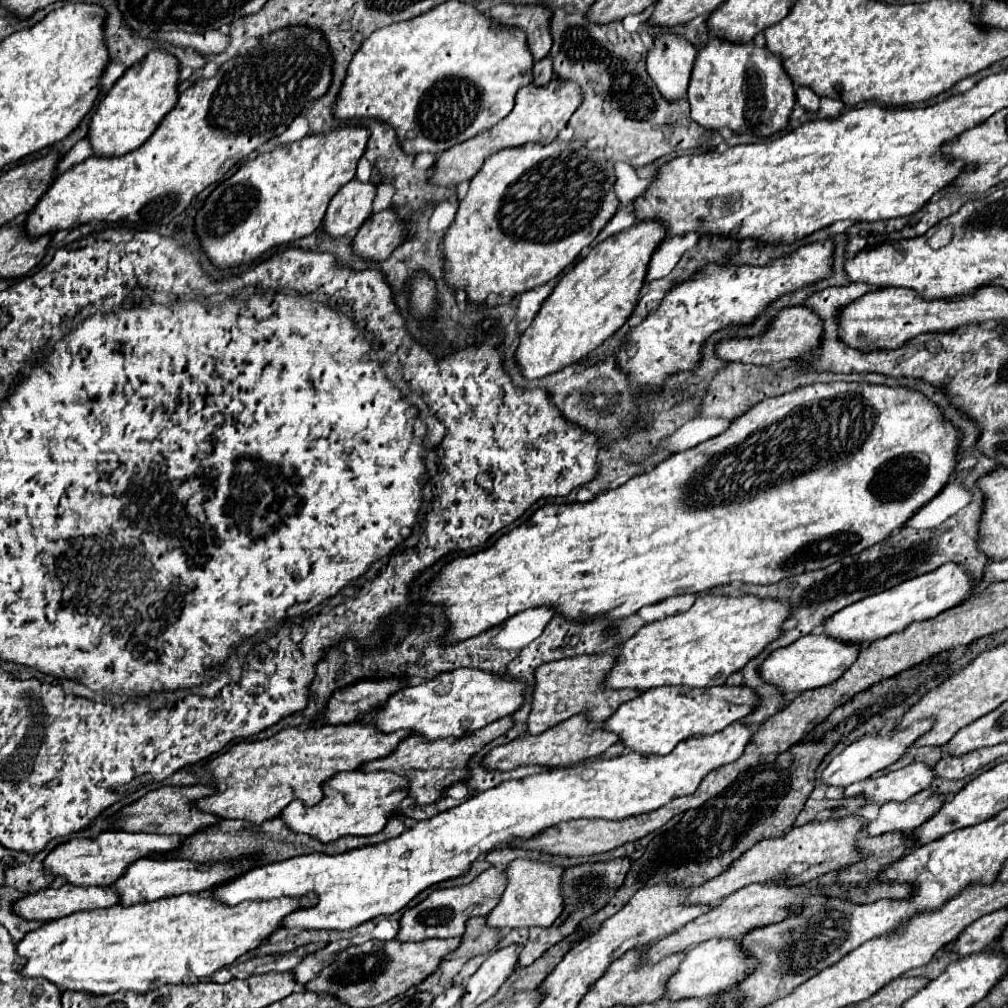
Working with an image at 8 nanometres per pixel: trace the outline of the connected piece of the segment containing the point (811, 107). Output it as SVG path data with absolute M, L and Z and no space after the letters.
M798 87L798 89L796 89L796 99L798 99L798 103L800 103L806 111L818 113L818 109L820 109L820 97L818 97L812 89L808 89L808 87Z

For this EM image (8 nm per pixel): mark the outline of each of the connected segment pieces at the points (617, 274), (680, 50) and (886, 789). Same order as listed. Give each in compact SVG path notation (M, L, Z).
M654 221L634 223L630 229L624 229L592 247L584 259L564 273L530 327L520 335L516 361L522 377L542 379L556 373L586 357L614 331L618 331L634 311L650 255L662 239L664 227Z
M658 35L648 53L648 75L668 103L682 101L688 91L696 49L678 35Z
M912 763L898 771L886 773L878 779L864 779L844 789L844 797L864 795L874 803L884 801L906 801L914 793L928 789L934 781L934 769L926 763Z

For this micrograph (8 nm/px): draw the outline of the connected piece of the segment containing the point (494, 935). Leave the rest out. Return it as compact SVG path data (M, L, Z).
M472 917L472 919L468 919L466 933L462 935L462 943L448 957L450 959L456 959L456 957L470 959L470 957L488 953L496 947L496 943L500 939L502 939L502 933L496 929L488 929L484 925L484 917Z

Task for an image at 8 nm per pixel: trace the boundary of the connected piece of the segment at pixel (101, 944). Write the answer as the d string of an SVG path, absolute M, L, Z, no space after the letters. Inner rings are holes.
M196 893L144 905L80 911L48 921L16 943L18 957L26 959L20 975L42 977L68 991L86 991L96 997L120 989L148 993L162 985L180 985L192 973L200 979L216 973L258 947L292 909L314 903L314 897L300 901L244 901L244 905L228 909L228 905L216 905L204 893L202 897Z

